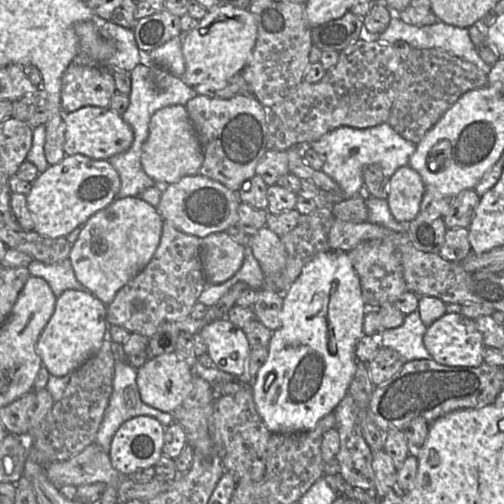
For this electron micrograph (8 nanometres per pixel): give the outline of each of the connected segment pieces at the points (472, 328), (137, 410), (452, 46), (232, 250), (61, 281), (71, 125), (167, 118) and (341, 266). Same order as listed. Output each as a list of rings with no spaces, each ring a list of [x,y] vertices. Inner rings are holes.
[[[447,312],[433,322],[427,327],[423,343],[432,359],[444,366],[478,367],[484,363],[483,351],[486,347],[483,336],[475,321],[460,313]]]
[[[128,358],[115,361],[112,393],[95,438],[95,442],[108,454],[113,436],[129,419],[151,416],[165,428],[175,422],[172,413],[163,412],[142,401],[136,378],[137,369],[128,362]]]
[[[392,18],[387,29],[376,36],[375,40],[390,45],[403,40],[412,48],[444,50],[473,63],[486,75],[492,68],[492,65],[485,63],[478,55],[468,28],[456,27],[440,20],[433,25],[414,26],[404,23],[400,18]]]
[[[227,231],[209,234],[201,239],[201,260],[206,283],[221,284],[241,268],[245,246],[234,241]]]
[[[69,259],[52,265],[44,264],[38,260],[32,260],[28,266],[28,270],[30,275],[46,280],[56,297],[59,297],[68,289],[92,293],[77,280]]]
[[[84,106],[74,112],[65,114],[66,125],[65,155],[82,154],[95,160],[108,160],[111,156],[125,152],[134,140],[132,128],[122,116],[110,108]]]
[[[171,105],[157,110],[149,122],[148,137],[143,143],[141,165],[163,193],[170,184],[185,176],[197,175],[204,153],[185,106]]]
[[[328,250],[318,254],[283,294],[280,327],[273,332],[268,358],[252,383],[257,411],[271,433],[312,431],[324,416],[332,413],[347,395],[356,371],[355,348],[364,334],[368,308],[363,300],[360,278],[349,254]]]

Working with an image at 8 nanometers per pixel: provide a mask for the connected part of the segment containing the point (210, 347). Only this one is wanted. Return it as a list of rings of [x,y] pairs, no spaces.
[[[220,318],[204,326],[199,334],[216,368],[237,379],[247,378],[247,362],[252,348],[243,329],[227,318]]]

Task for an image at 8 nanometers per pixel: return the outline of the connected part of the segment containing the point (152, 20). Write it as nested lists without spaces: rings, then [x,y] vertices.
[[[165,8],[159,13],[136,21],[132,30],[142,52],[150,52],[170,39],[182,35],[180,17]]]

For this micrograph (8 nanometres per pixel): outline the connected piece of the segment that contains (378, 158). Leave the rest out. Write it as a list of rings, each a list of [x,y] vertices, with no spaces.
[[[384,122],[363,129],[342,126],[326,133],[317,141],[296,147],[309,147],[315,150],[323,161],[321,171],[338,183],[344,198],[352,198],[359,195],[363,188],[363,170],[366,166],[378,164],[384,175],[390,178],[397,169],[408,165],[417,144],[404,139],[388,122]]]

